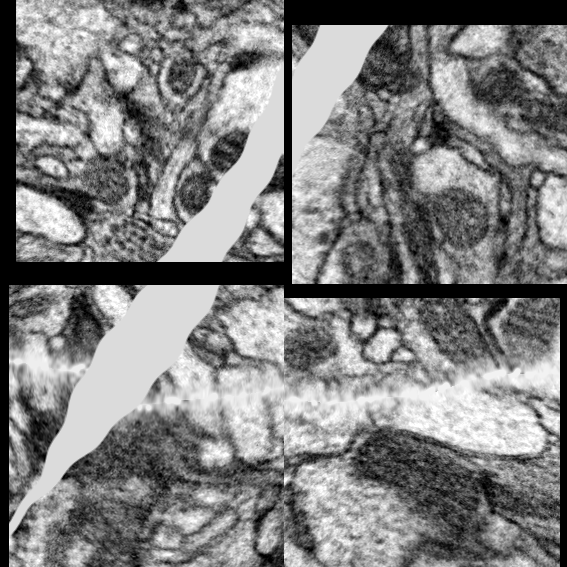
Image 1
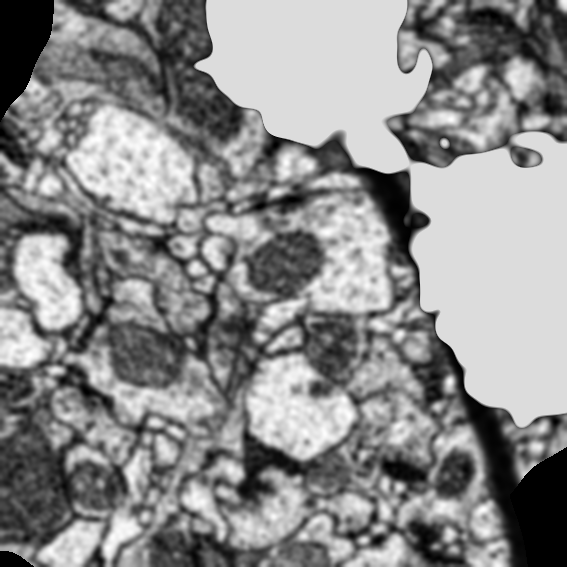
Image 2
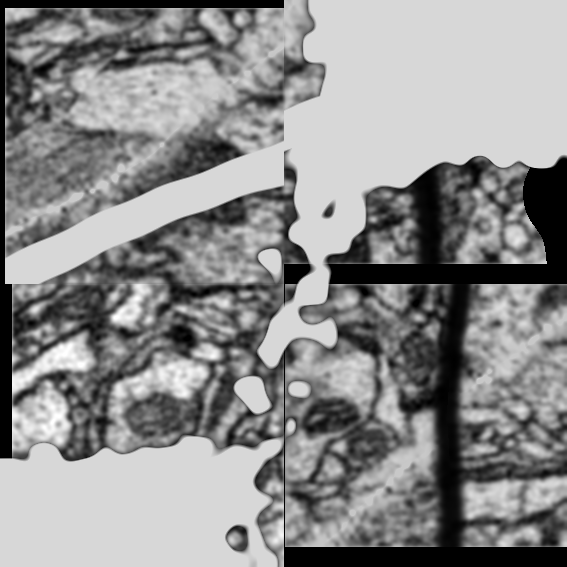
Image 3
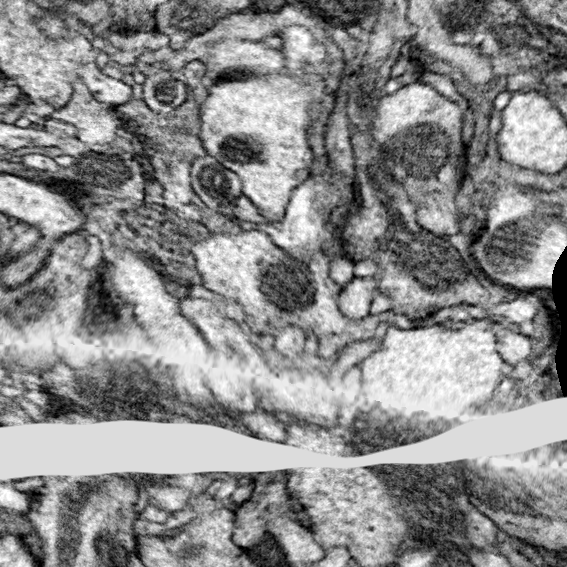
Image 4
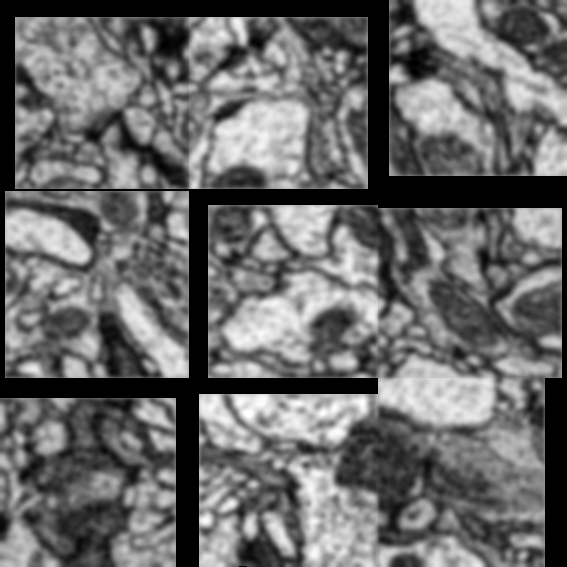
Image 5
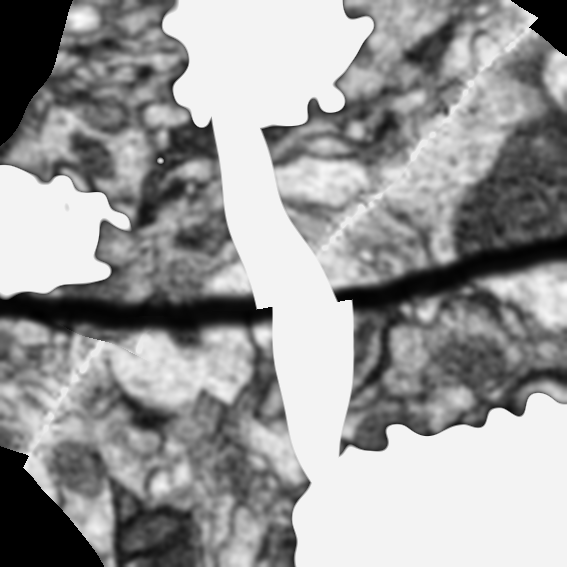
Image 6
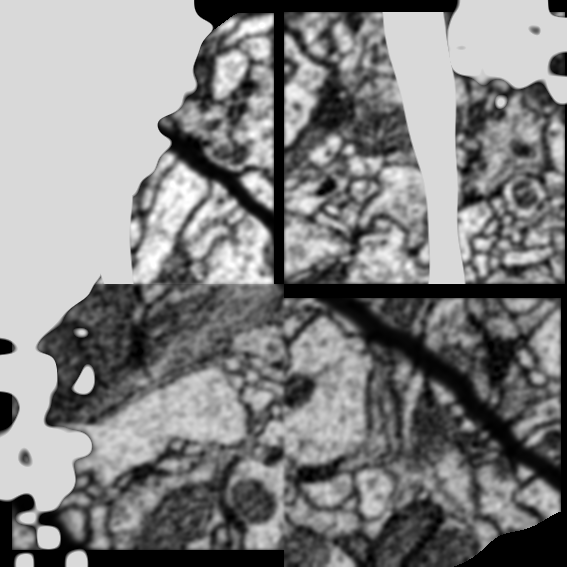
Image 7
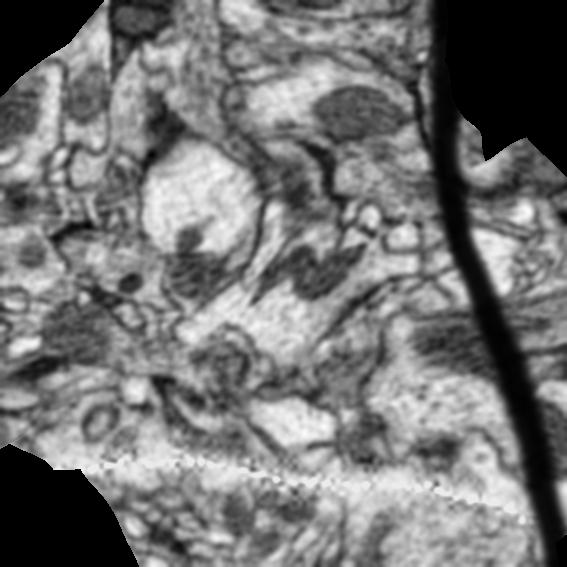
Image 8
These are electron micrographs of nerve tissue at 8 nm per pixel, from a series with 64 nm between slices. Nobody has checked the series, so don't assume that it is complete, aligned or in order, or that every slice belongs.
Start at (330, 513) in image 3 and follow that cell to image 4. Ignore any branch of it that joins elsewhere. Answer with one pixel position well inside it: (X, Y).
(215, 224)

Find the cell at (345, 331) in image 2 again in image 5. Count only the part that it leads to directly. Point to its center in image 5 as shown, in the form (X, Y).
(232, 223)

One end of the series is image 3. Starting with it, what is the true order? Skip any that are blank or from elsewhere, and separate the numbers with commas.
3, 5, 1, 4, 7, 6, 8, 2

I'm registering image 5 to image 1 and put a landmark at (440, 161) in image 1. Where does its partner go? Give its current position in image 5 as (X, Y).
(425, 94)

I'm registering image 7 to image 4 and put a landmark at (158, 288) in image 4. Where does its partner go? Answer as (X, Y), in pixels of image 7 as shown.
(157, 269)

